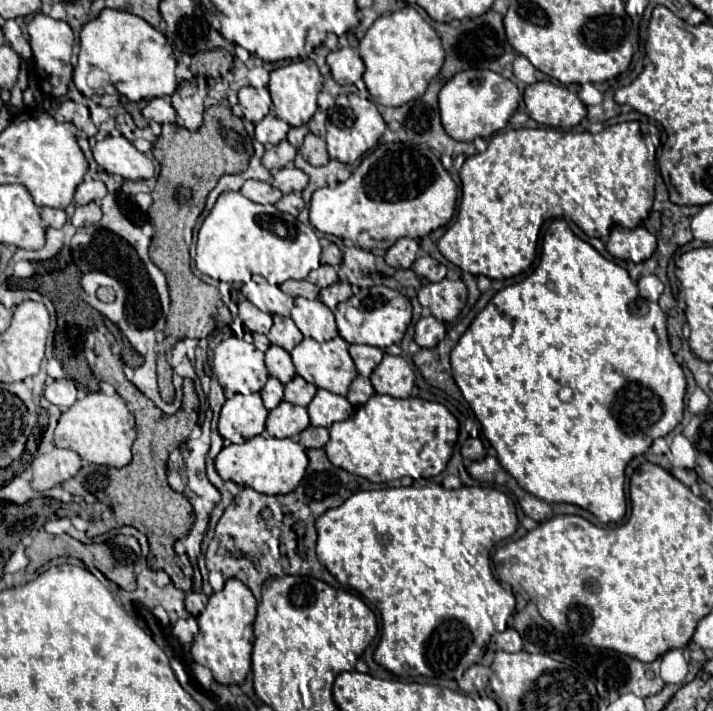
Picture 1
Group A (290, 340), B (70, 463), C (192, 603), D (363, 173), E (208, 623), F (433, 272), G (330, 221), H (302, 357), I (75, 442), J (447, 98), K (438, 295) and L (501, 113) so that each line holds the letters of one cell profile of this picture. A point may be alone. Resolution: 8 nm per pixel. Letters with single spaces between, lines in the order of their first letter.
A
B
C
D G
E
F
H
I
J L
K

